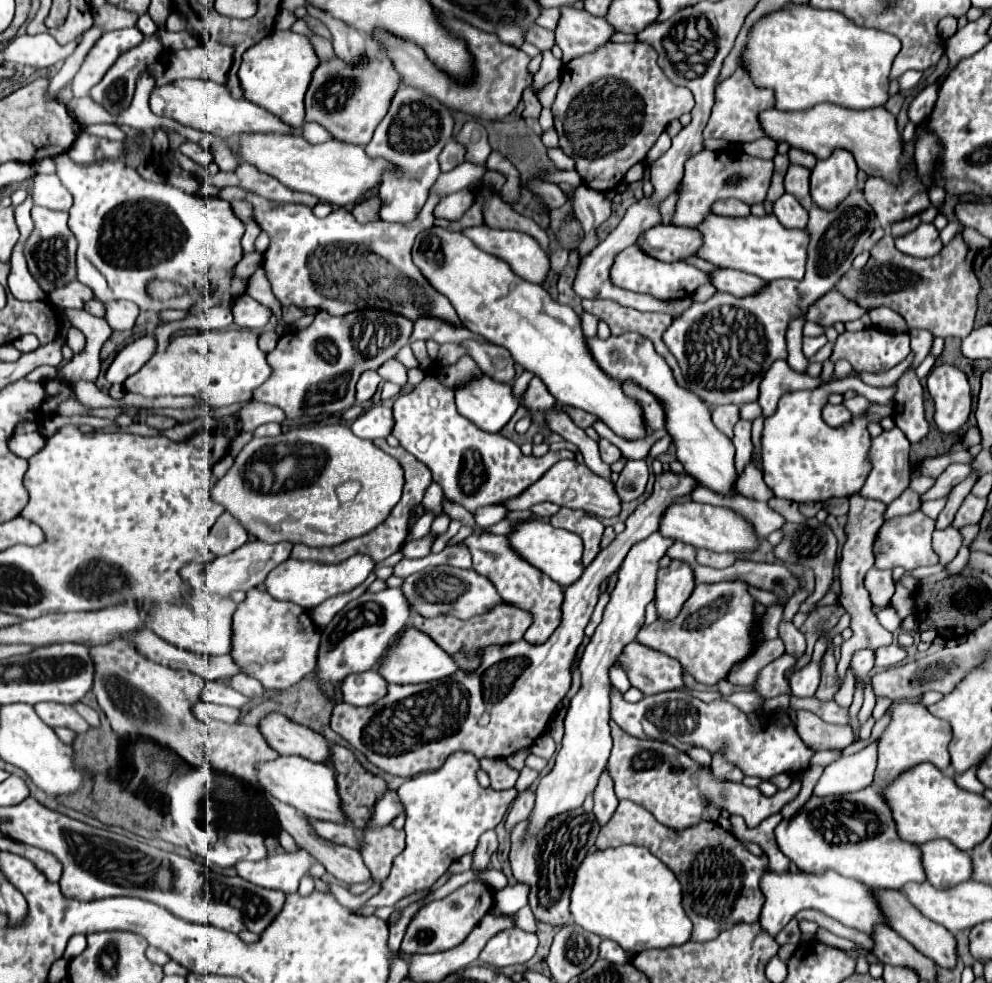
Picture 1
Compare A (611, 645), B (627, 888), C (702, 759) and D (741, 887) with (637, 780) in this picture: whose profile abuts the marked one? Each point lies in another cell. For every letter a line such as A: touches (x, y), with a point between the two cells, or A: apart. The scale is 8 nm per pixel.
A: touches (611, 743)
B: apart
C: touches (696, 762)
D: touches (661, 822)

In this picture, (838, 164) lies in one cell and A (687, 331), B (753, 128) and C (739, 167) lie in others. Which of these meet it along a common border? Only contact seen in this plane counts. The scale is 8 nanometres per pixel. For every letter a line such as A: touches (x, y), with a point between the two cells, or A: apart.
A: touches (838, 203)
B: apart
C: apart

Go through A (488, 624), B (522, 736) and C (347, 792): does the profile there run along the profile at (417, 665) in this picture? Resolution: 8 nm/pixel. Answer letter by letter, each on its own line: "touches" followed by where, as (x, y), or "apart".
A: touches (431, 639)
B: touches (423, 682)
C: apart

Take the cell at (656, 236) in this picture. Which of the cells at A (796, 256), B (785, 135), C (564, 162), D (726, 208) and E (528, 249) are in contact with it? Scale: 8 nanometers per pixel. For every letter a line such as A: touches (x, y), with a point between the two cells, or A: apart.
A: touches (701, 239)
B: apart
C: apart
D: apart
E: apart

